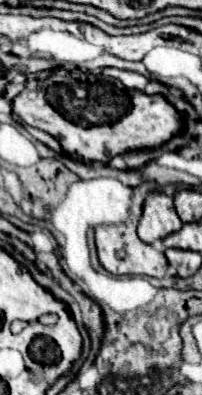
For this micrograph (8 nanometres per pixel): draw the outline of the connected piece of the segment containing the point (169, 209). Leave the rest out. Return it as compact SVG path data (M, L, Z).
M150 192L144 200L144 212L138 224L138 234L144 242L156 242L168 234L180 230L182 220L178 218L172 198L164 192Z

